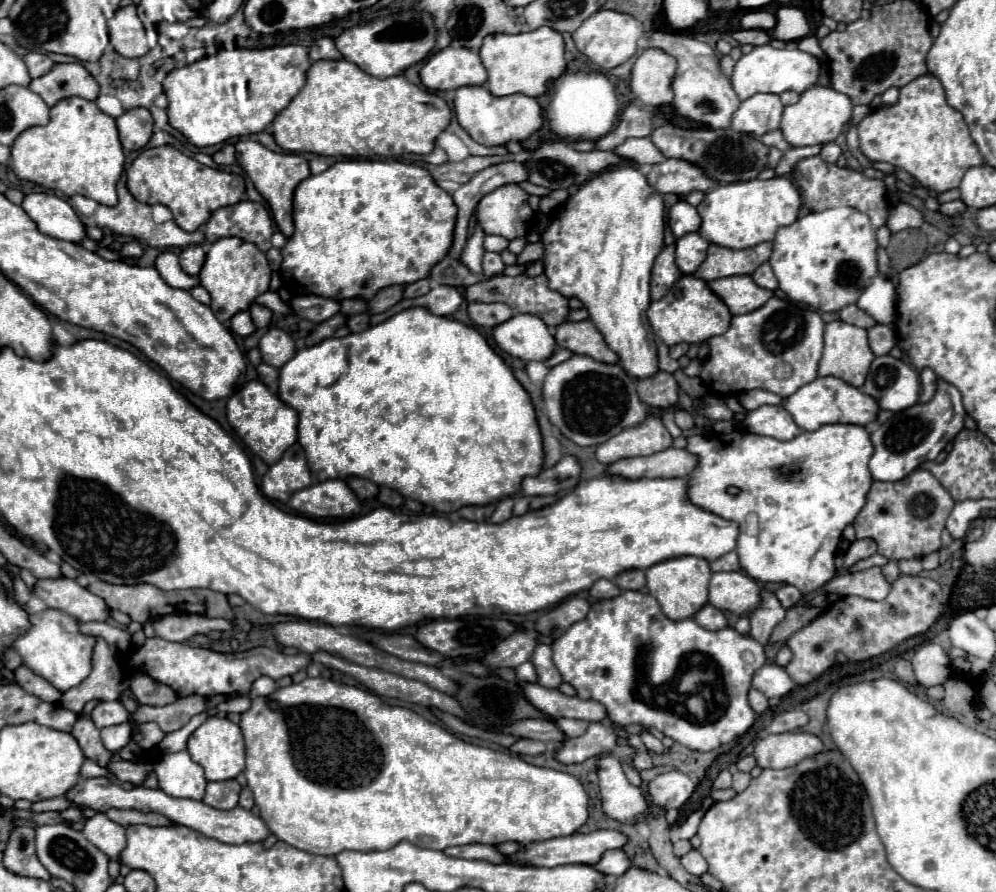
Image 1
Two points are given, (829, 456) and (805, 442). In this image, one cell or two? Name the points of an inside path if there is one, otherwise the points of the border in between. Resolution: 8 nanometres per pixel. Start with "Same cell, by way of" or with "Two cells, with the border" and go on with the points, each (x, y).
Same cell, by way of (818, 447)

